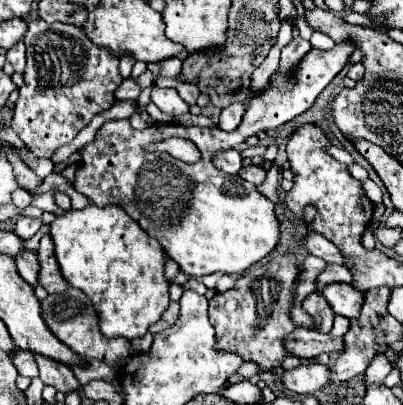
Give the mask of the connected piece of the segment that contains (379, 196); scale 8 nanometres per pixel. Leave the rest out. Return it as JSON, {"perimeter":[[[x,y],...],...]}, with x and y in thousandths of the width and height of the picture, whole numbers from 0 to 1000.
{"perimeter":[[[906,442],[906,447],[901,447],[901,467],[906,467],[911,486],[916,486],[931,506],[945,506],[945,496],[950,496],[950,472],[945,472],[945,462],[940,462],[935,452],[926,452],[921,442]]]}

